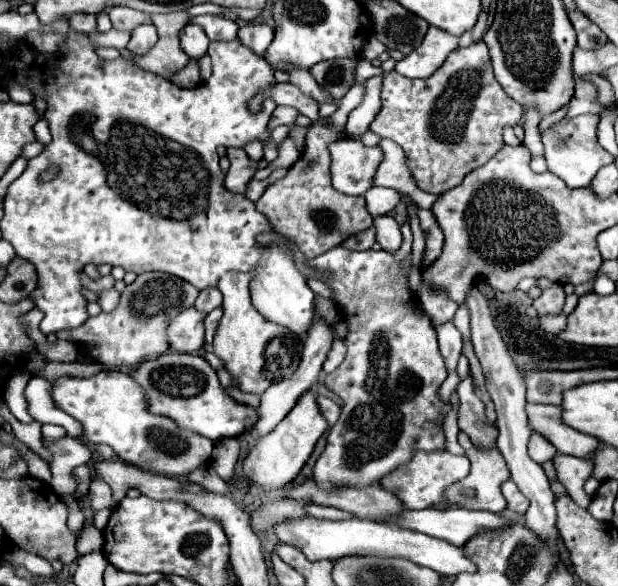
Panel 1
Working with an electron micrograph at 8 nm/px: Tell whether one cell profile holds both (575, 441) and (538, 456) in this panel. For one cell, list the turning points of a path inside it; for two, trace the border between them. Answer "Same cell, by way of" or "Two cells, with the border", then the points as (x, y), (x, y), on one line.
Two cells, with the border (532, 431), (538, 432), (538, 435), (543, 435), (547, 440), (549, 440), (549, 442), (553, 444), (553, 446), (558, 450), (558, 453)

